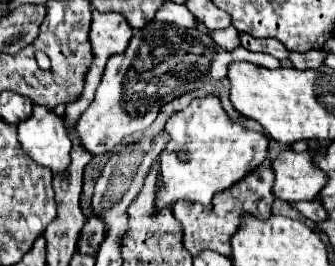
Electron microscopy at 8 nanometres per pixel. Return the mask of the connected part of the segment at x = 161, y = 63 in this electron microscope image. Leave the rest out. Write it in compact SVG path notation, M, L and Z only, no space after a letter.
M148 23L148 27L130 39L128 51L108 59L94 101L74 127L84 149L92 155L112 151L124 137L140 133L154 123L158 109L176 99L176 89L184 89L184 83L192 83L192 67L200 77L206 75L212 81L222 81L226 77L226 67L232 61L256 61L268 69L280 67L280 61L268 53L250 53L244 47L228 53L216 47L208 31L202 27L184 29L176 25Z

